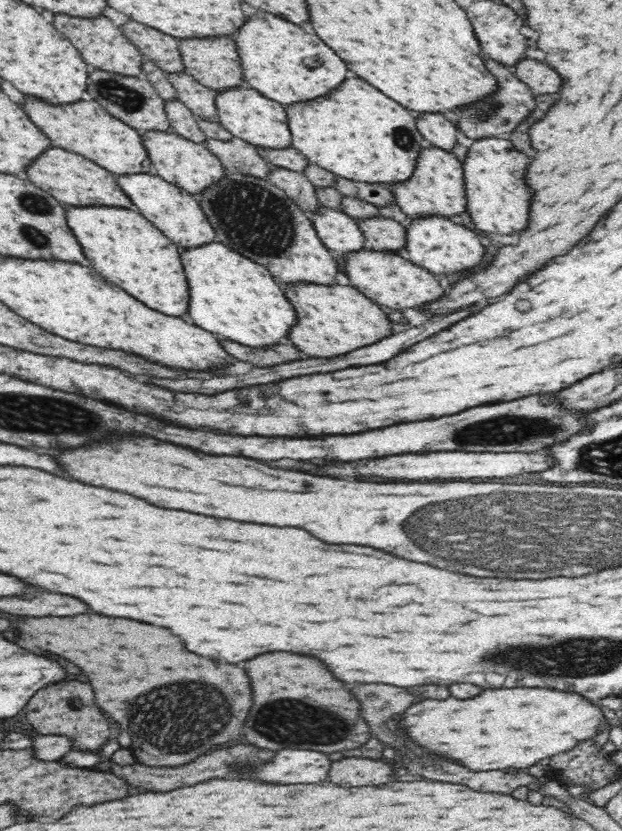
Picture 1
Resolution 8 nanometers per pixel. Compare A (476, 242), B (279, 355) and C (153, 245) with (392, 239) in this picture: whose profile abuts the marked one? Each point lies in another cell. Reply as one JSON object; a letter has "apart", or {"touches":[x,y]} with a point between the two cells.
{"A":{"touches":[405,239]},"B":"apart","C":"apart"}

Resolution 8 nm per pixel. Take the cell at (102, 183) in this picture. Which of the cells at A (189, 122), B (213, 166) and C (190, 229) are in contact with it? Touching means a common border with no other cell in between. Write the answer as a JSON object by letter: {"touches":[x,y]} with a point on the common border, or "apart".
{"A":"apart","B":"apart","C":{"touches":[125,193]}}

